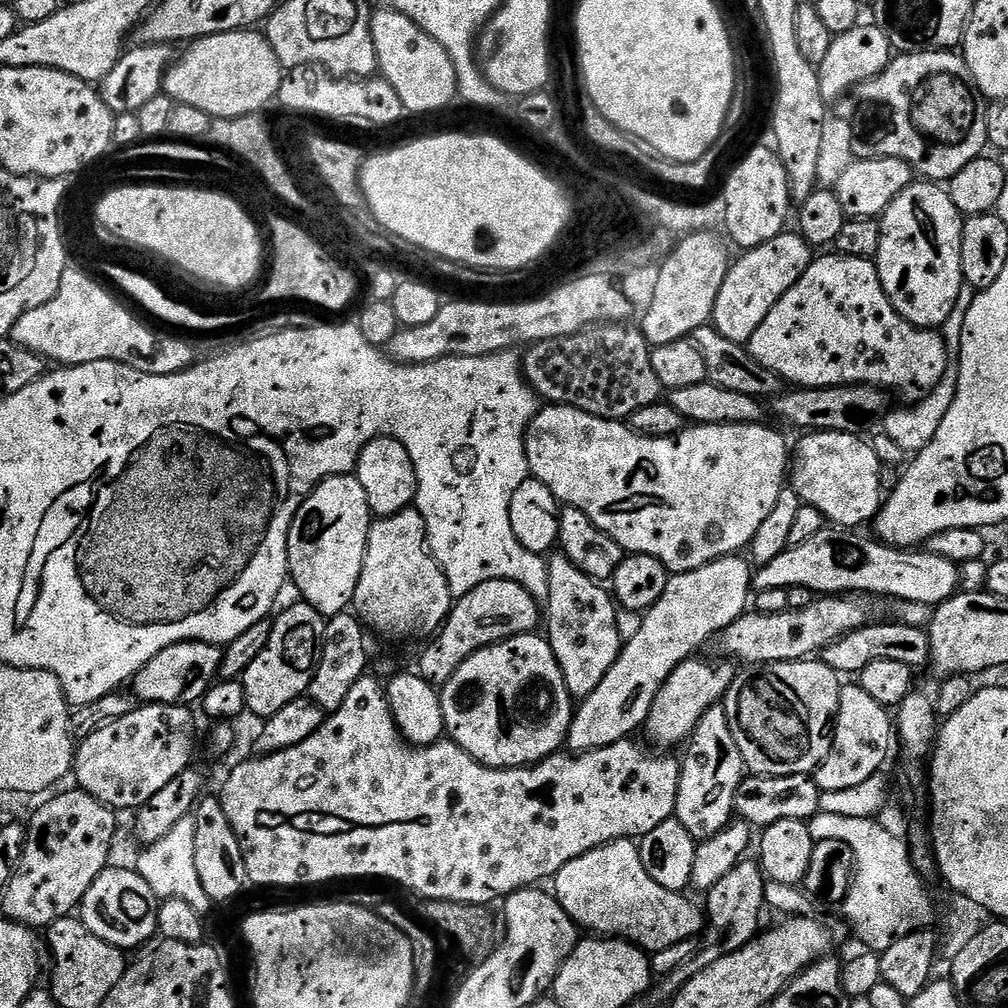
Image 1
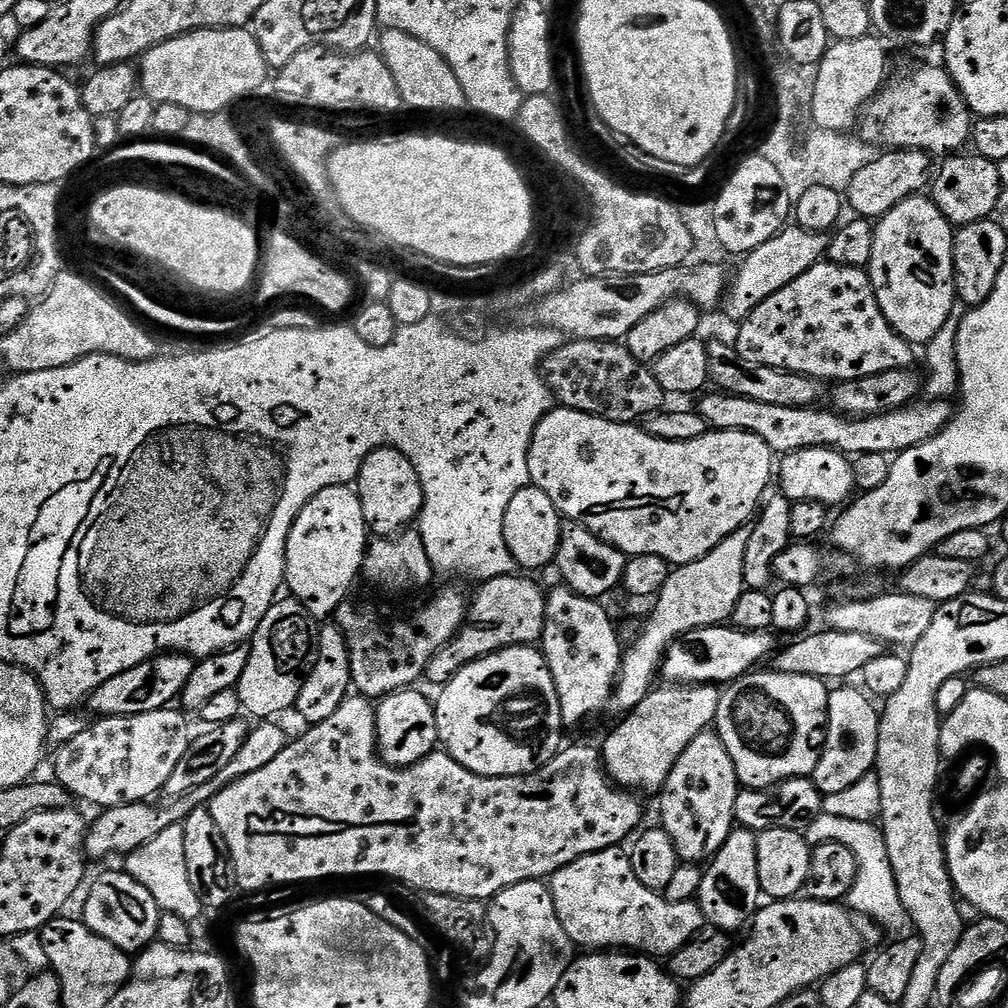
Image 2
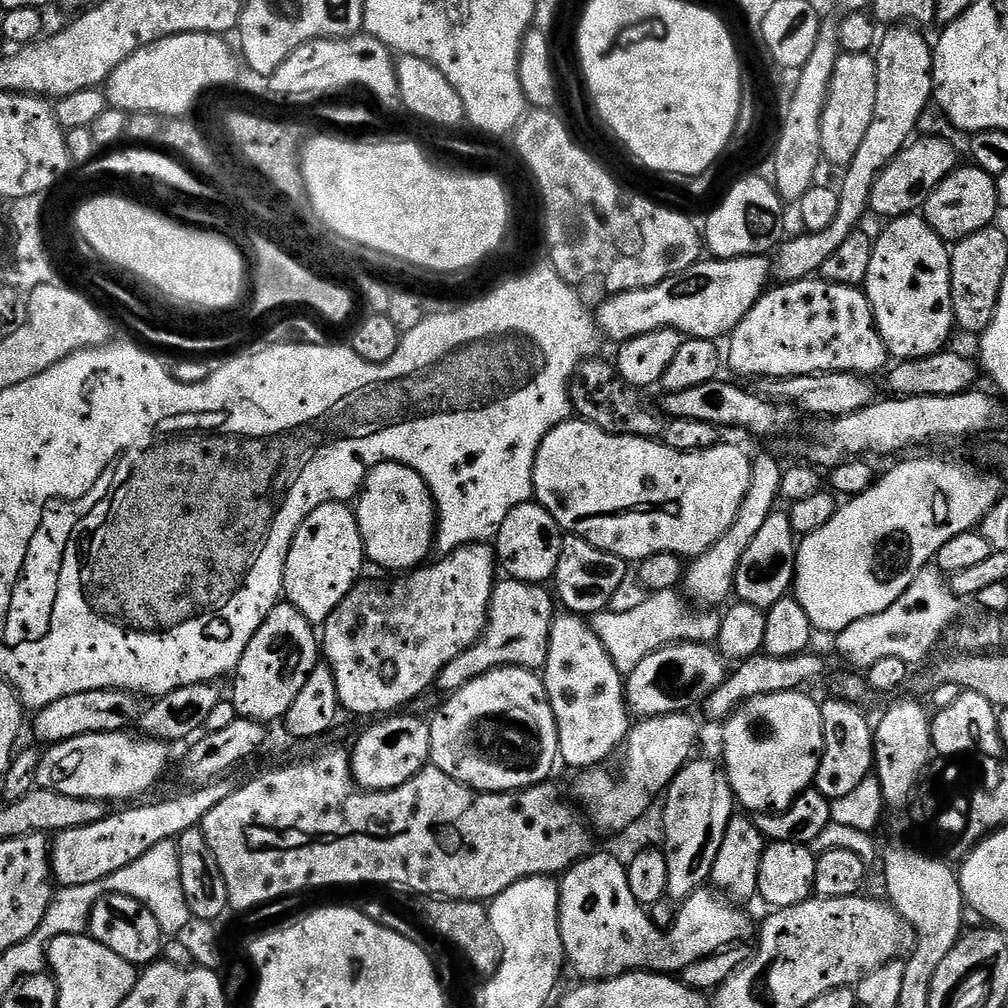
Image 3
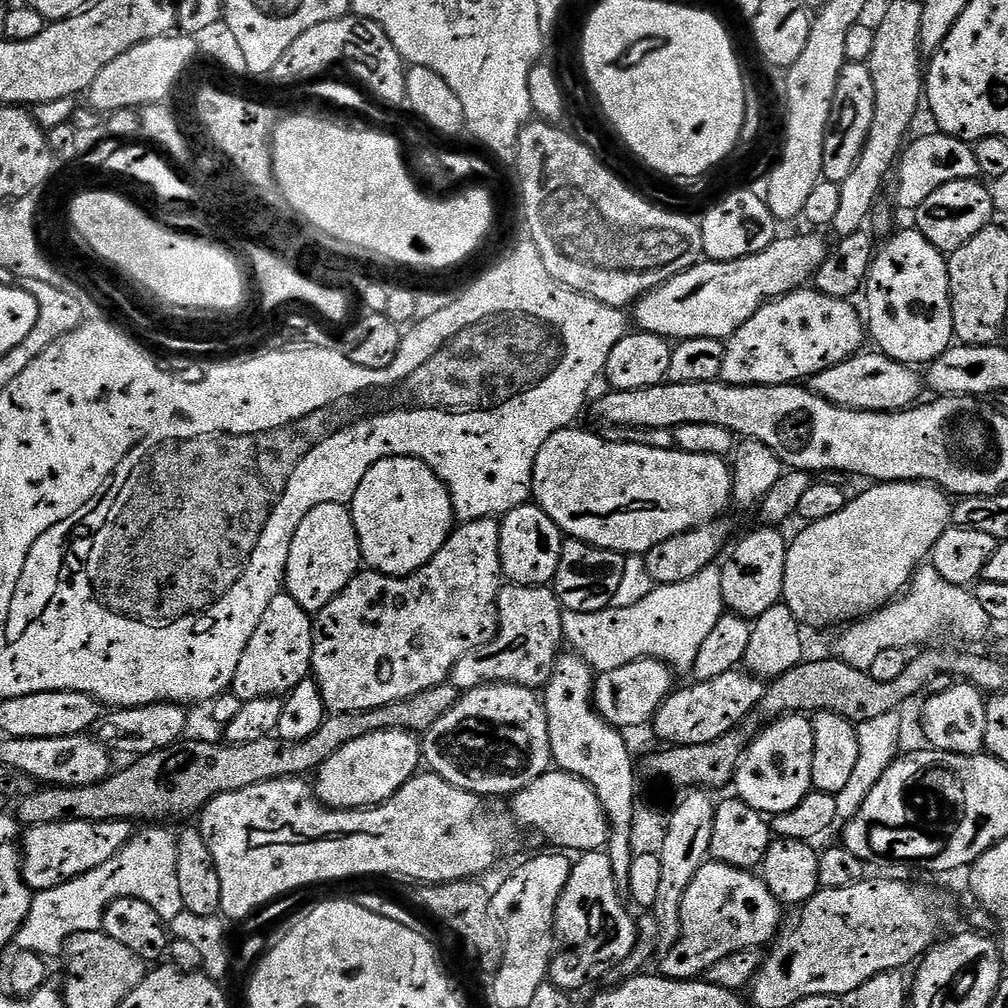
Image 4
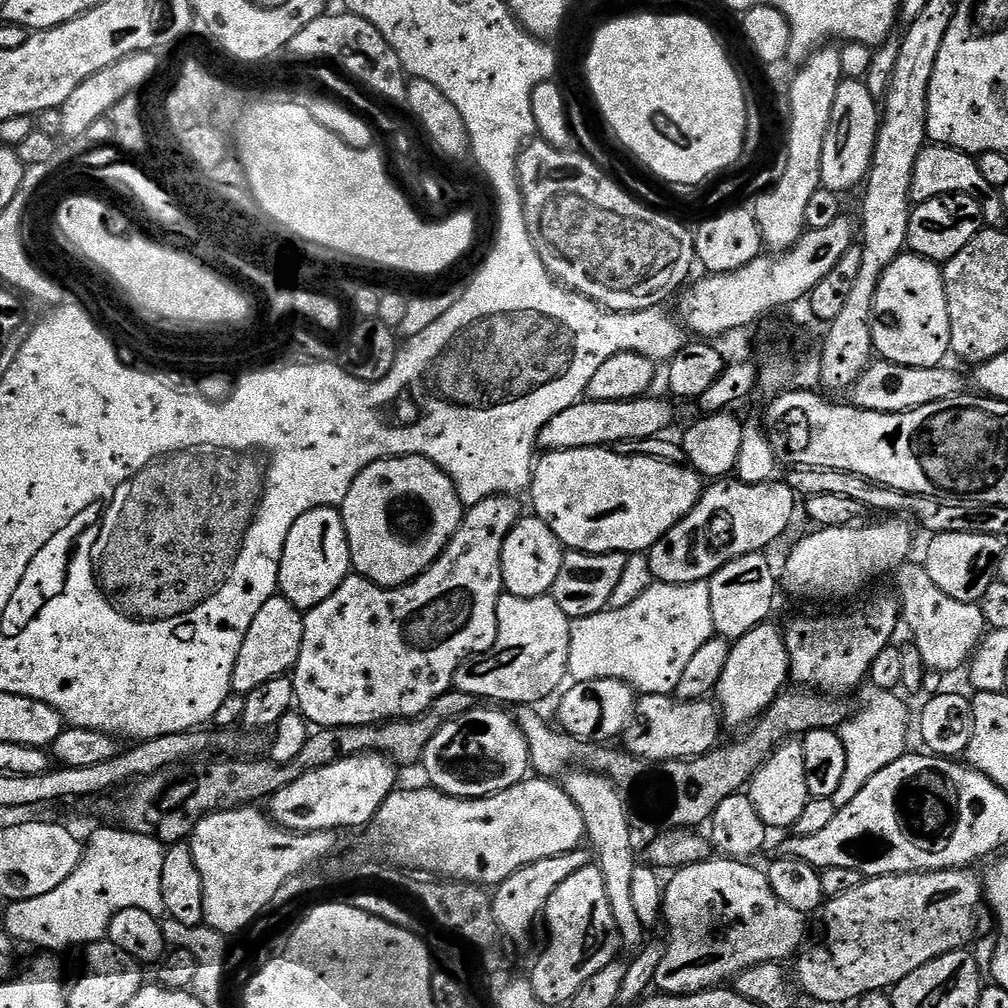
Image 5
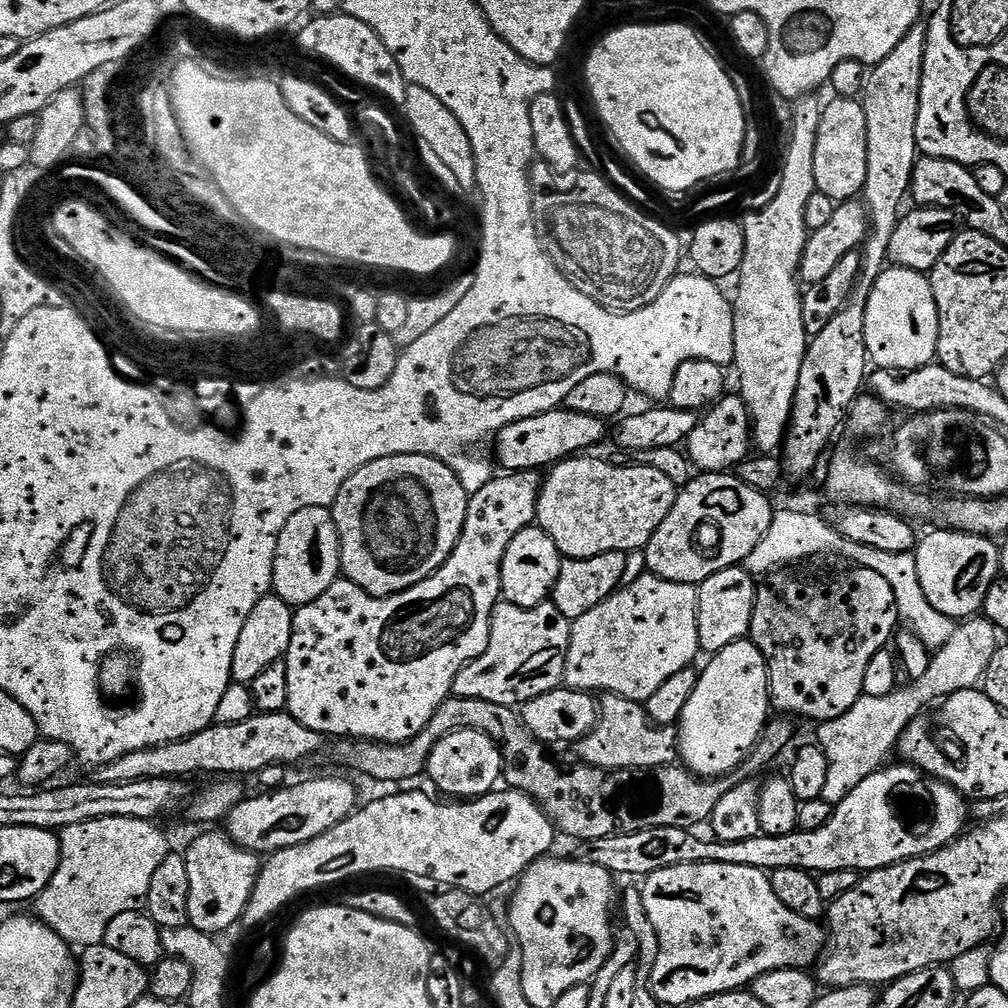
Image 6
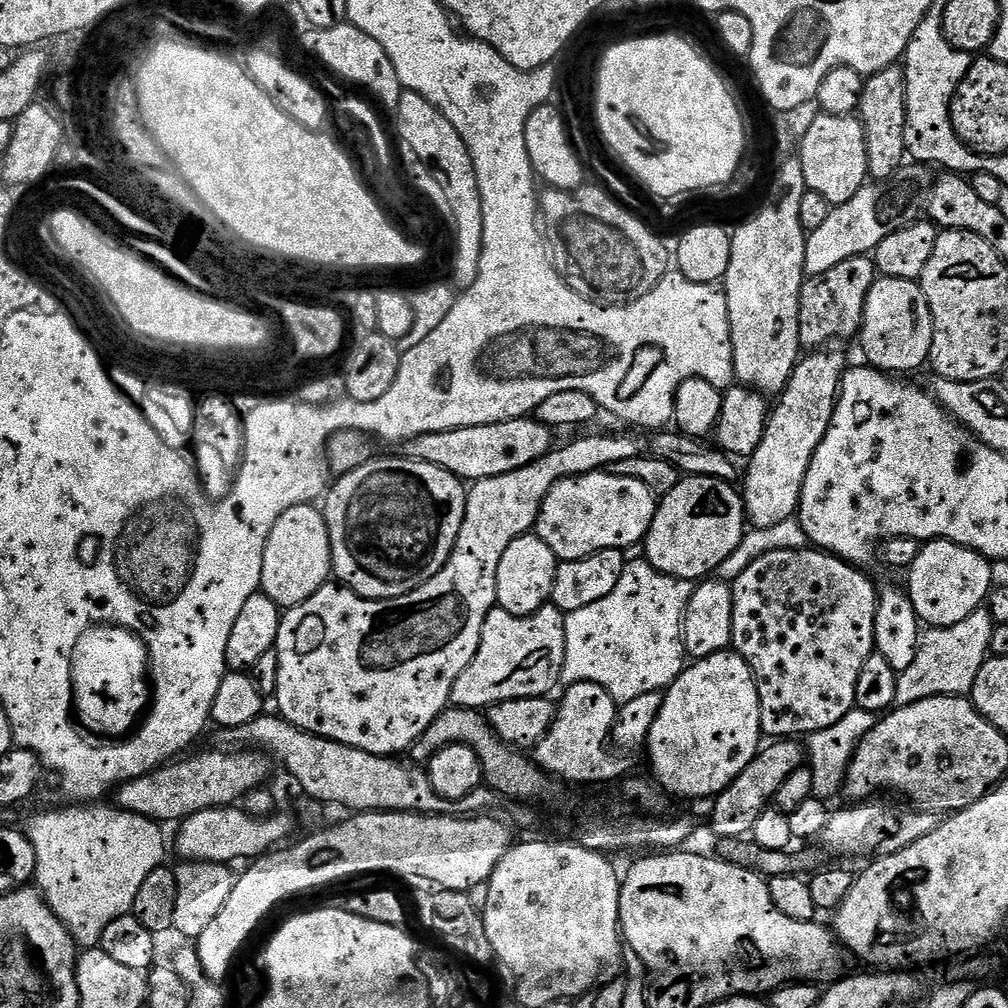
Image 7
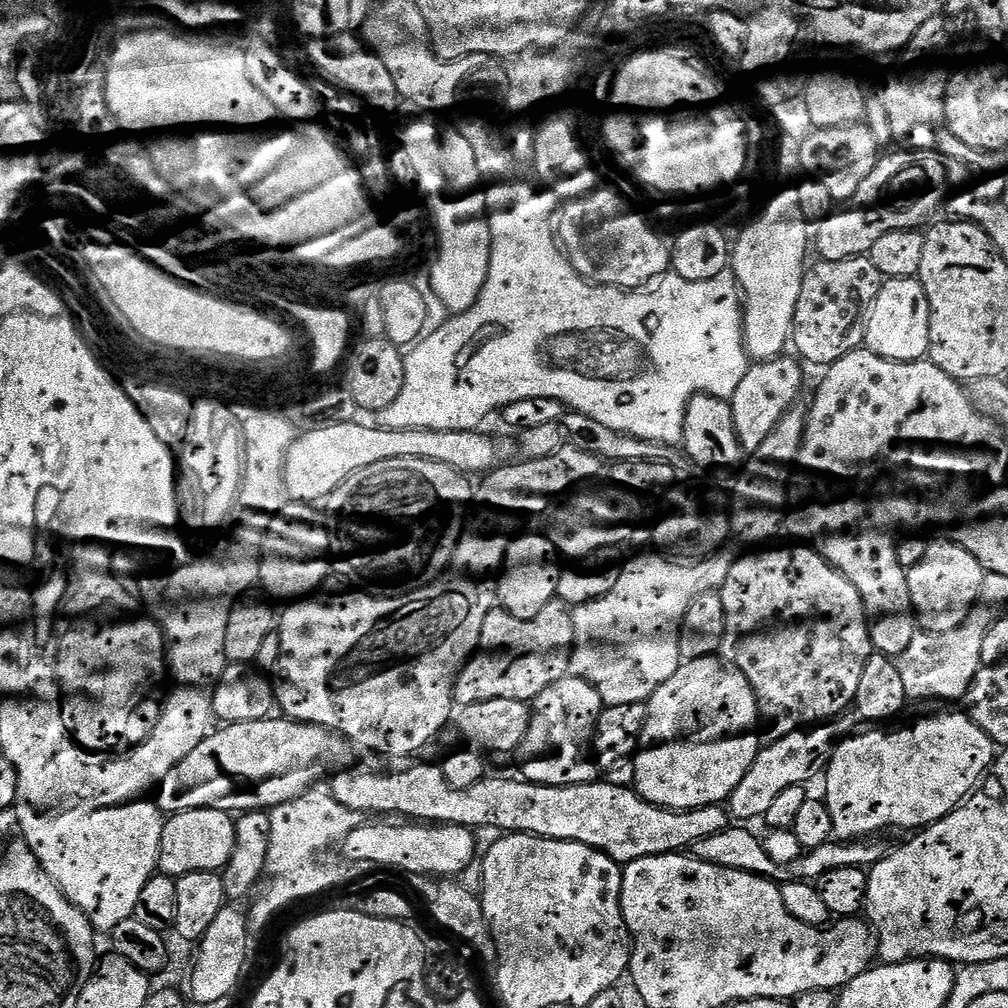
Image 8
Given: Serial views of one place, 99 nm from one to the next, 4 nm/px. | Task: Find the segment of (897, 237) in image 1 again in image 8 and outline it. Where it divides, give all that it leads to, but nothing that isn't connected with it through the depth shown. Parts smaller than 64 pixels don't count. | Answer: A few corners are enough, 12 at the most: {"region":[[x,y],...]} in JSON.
{"region":[[919,279],[885,282],[868,311],[867,351],[927,357],[930,306]]}

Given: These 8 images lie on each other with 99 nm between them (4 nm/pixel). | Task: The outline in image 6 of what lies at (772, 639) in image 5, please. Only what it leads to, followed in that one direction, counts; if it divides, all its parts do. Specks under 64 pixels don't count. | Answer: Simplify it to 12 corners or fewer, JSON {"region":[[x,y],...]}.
{"region":[[715,653],[678,721],[678,756],[719,778],[770,719],[768,659]]}

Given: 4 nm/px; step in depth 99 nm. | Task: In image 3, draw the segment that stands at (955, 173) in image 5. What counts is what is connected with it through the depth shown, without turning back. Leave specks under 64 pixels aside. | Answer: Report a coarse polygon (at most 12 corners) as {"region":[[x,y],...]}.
{"region":[[940,136],[908,143],[878,174],[868,203],[913,215],[956,171]]}

